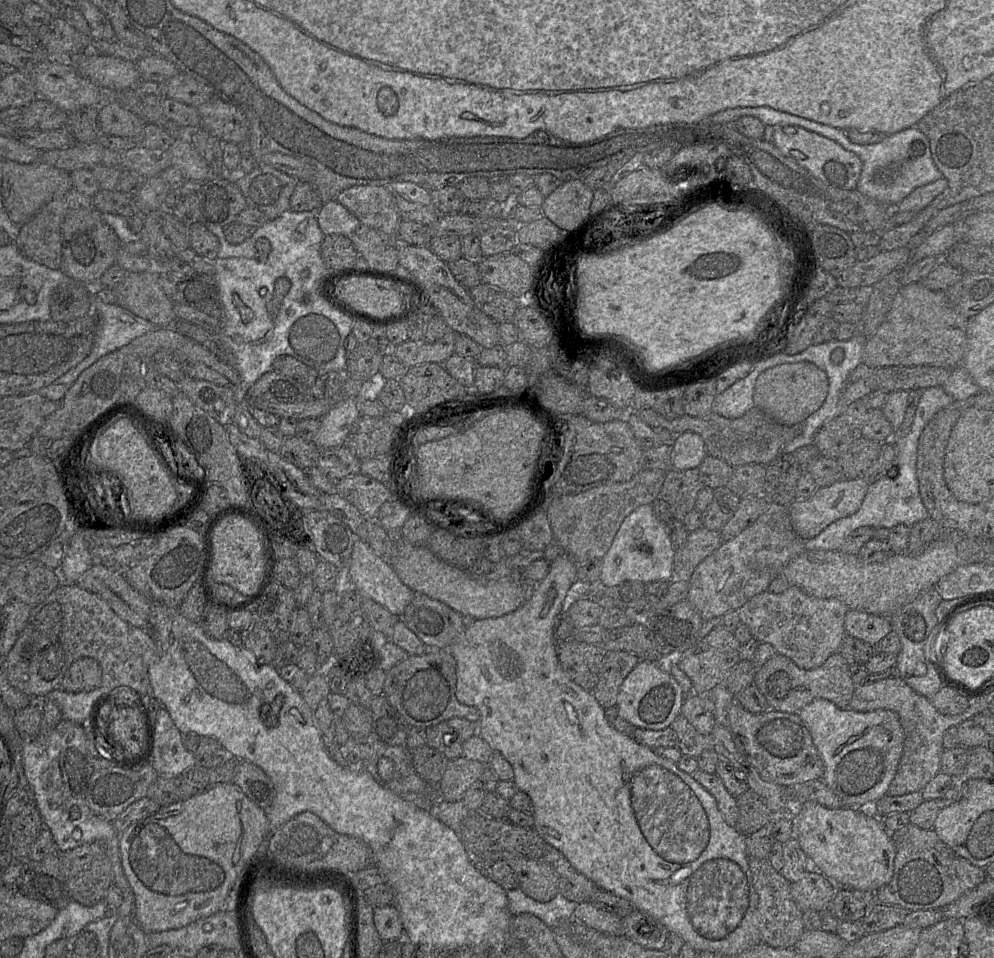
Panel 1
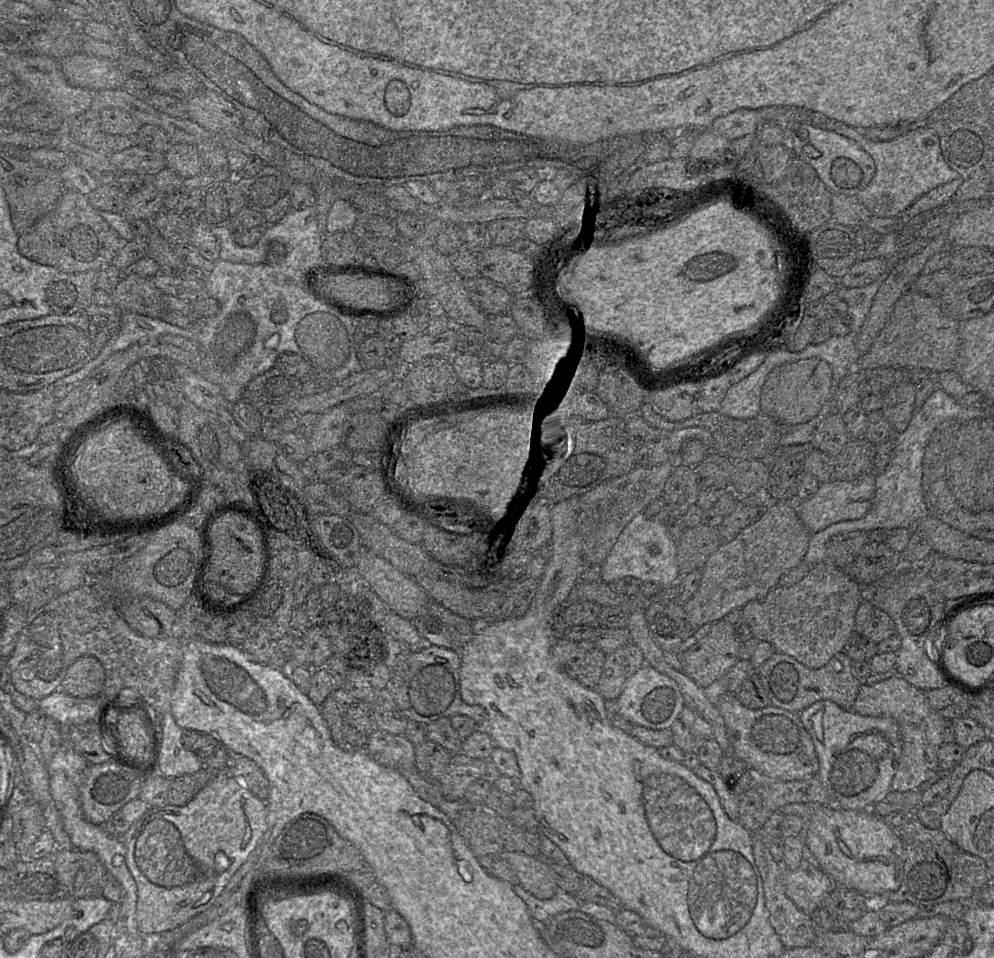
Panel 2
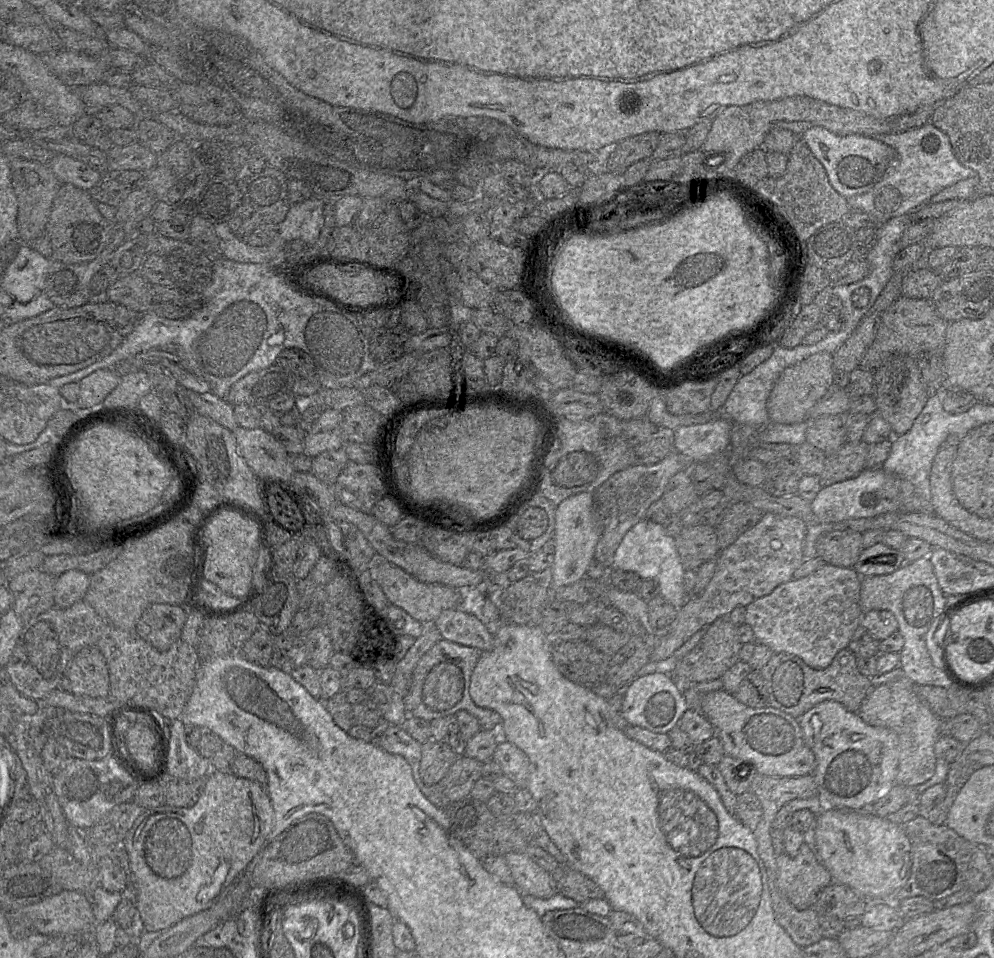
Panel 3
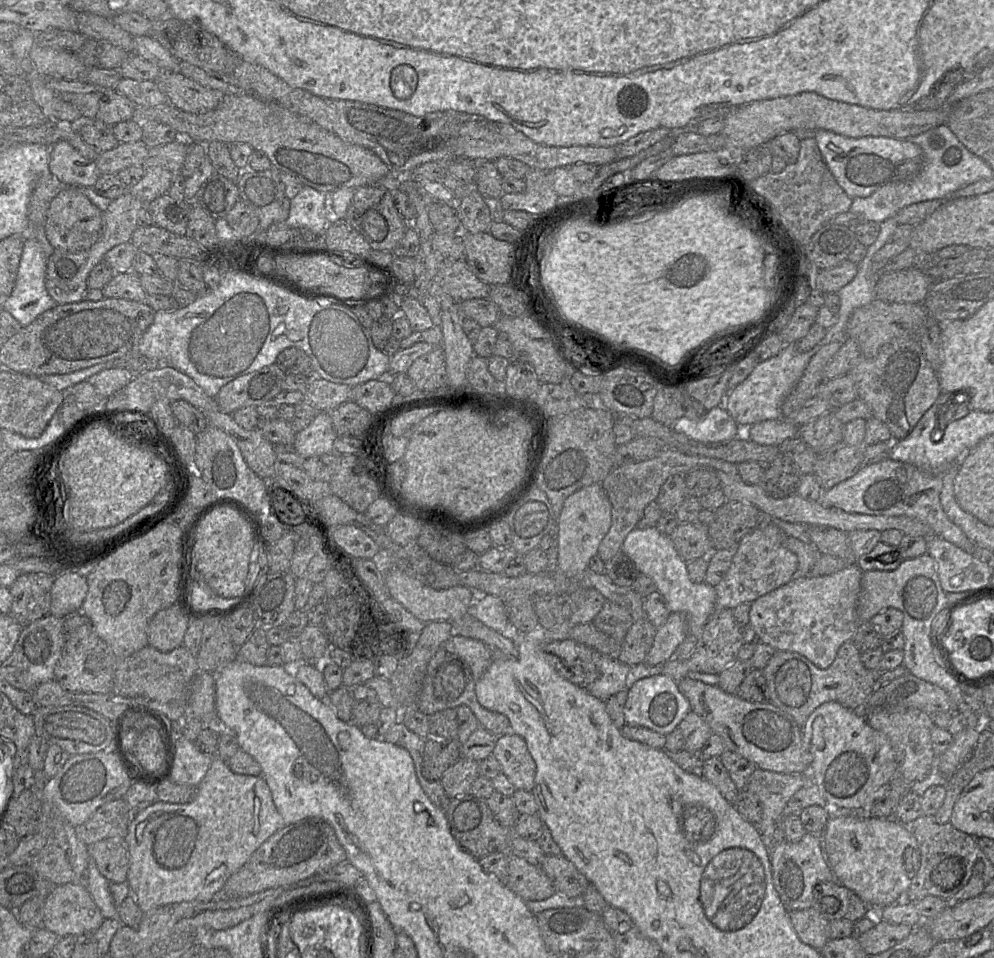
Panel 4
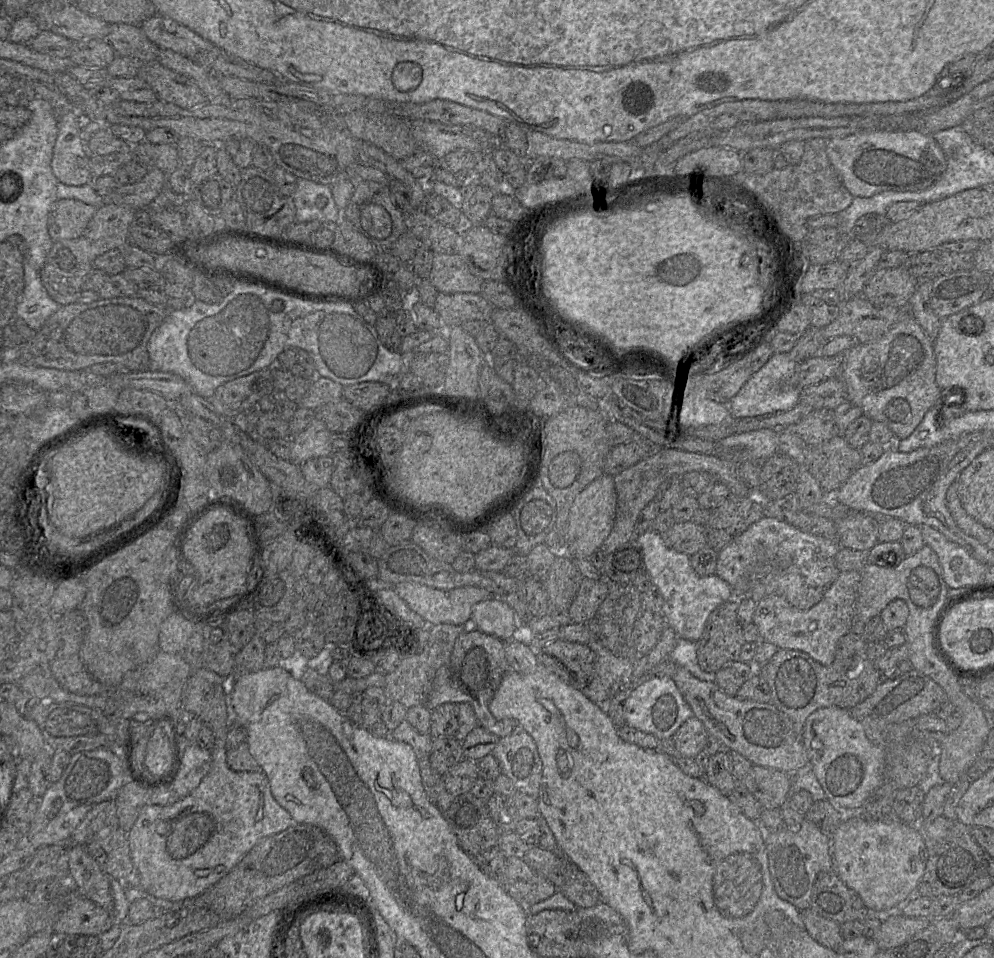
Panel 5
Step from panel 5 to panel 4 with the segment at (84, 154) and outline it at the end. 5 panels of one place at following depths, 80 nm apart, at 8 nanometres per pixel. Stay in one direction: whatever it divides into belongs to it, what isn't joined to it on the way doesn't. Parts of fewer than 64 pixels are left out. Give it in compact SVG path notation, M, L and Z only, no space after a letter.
M65 140L51 146L49 169L66 187L93 187L100 177L95 161L82 156Z

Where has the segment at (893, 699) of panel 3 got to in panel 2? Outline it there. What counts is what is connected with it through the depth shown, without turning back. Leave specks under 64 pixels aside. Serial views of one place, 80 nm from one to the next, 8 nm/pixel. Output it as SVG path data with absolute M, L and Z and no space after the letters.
M895 675L872 685L862 684L852 710L863 716L891 717L899 726L902 752L891 790L906 792L917 789L937 772L937 753L942 745L942 728L946 719L929 705L924 691Z

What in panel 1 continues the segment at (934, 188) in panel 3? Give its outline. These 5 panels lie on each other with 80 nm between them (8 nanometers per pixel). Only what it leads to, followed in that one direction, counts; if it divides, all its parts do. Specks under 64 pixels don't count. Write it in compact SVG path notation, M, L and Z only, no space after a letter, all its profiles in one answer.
M740 107L740 116L754 116L764 125L796 125L818 133L839 143L846 150L856 154L862 162L862 171L856 190L861 194L887 206L895 206L915 189L943 178L936 167L930 149L928 137L919 127L910 127L900 132L887 135L881 142L858 144L850 140L840 128L819 123L786 111L771 107Z

